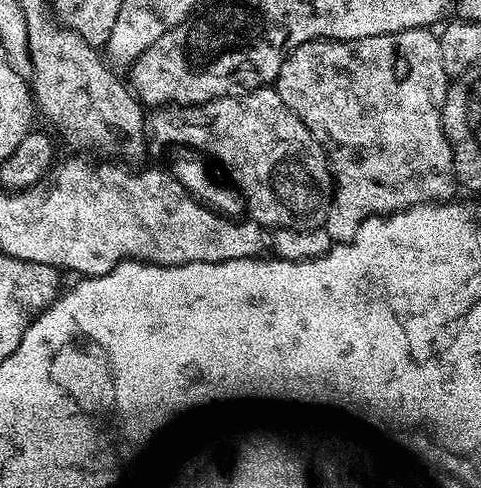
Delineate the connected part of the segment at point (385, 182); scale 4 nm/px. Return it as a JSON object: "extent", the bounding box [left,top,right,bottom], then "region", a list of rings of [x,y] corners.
{"extent":[275,27,458,243],"region":[[[415,27],[389,35],[366,37],[365,39],[326,39],[309,38],[307,43],[293,46],[284,56],[284,64],[275,81],[275,89],[282,101],[310,129],[310,133],[328,152],[330,170],[334,176],[334,209],[328,213],[326,230],[336,243],[348,243],[360,232],[360,226],[371,215],[394,215],[405,211],[408,207],[417,207],[423,203],[442,203],[453,198],[458,191],[456,170],[452,168],[452,150],[450,141],[442,125],[442,109],[446,101],[446,93],[450,86],[450,77],[442,65],[442,45],[440,36],[435,30],[426,27]]]}

